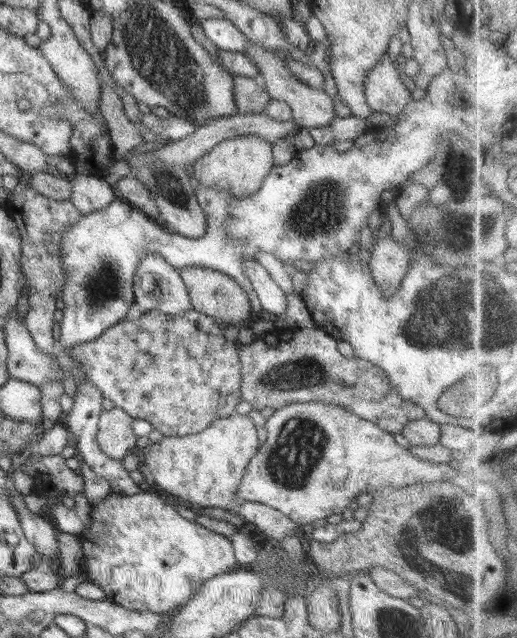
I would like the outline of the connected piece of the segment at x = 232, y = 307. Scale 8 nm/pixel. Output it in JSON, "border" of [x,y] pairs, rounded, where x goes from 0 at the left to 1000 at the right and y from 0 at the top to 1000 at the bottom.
{"border":[[[373,417],[344,425],[364,455],[371,483],[379,489],[397,492],[435,511],[468,509],[485,492],[487,481],[476,459],[458,442],[451,440],[451,436],[420,426],[420,423]]]}

